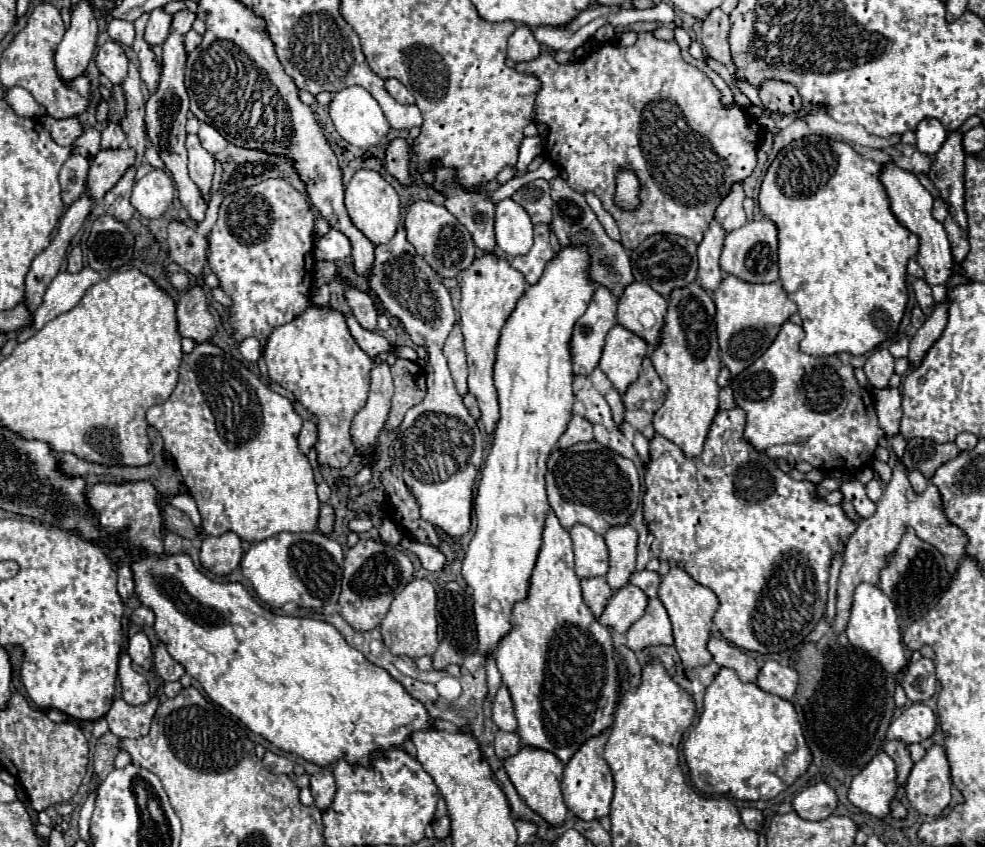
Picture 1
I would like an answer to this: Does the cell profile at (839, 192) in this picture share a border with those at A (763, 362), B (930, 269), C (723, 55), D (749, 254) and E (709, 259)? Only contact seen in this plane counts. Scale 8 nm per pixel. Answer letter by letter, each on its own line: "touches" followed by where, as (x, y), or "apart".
A: touches (810, 354)
B: touches (894, 214)
C: apart
D: touches (777, 244)
E: apart

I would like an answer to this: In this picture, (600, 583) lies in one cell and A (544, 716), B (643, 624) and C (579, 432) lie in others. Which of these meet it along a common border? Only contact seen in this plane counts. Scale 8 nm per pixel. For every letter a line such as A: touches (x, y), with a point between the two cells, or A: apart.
A: touches (584, 600)
B: apart
C: apart

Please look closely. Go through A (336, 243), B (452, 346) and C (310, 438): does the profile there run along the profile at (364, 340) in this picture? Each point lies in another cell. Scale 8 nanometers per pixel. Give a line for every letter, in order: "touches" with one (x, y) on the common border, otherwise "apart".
A: apart
B: apart
C: apart

